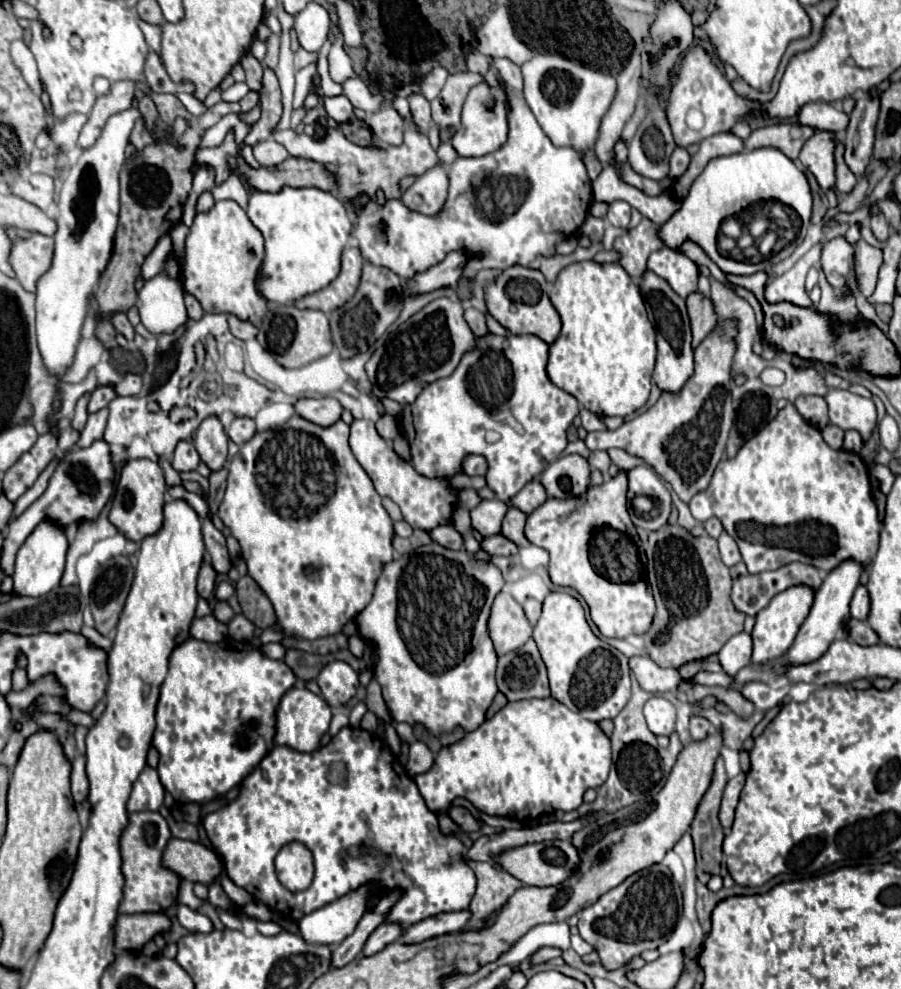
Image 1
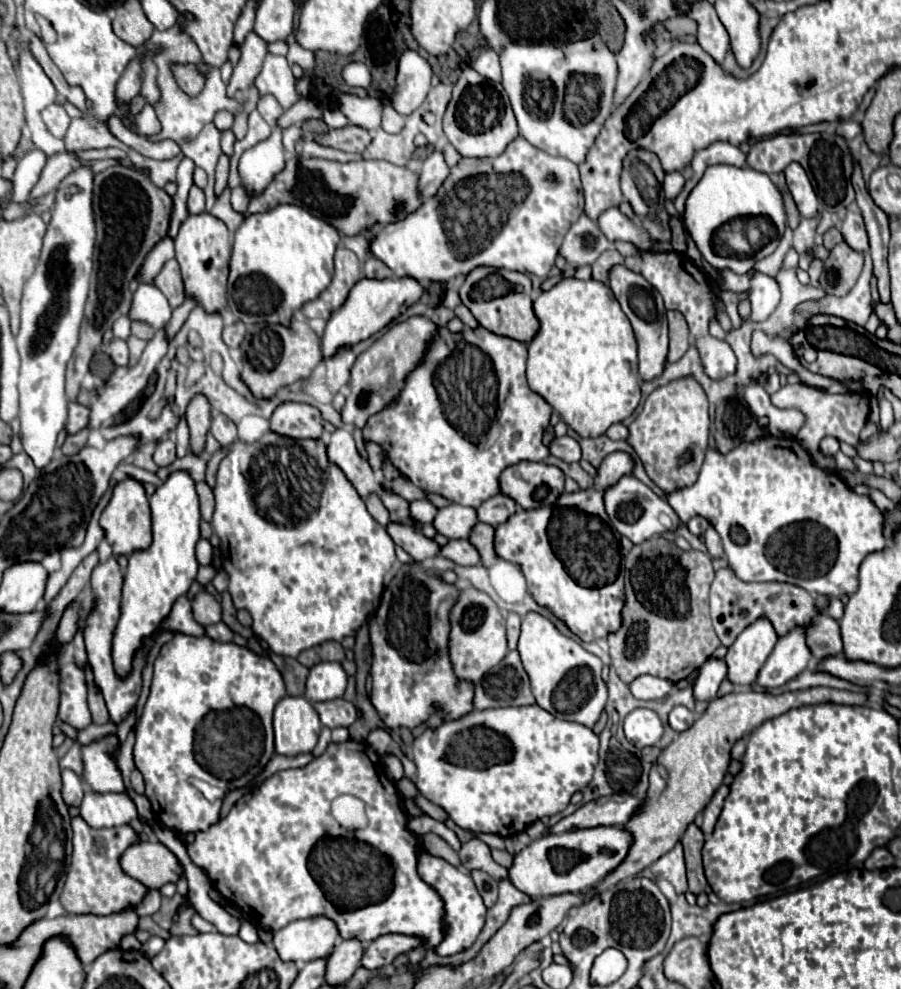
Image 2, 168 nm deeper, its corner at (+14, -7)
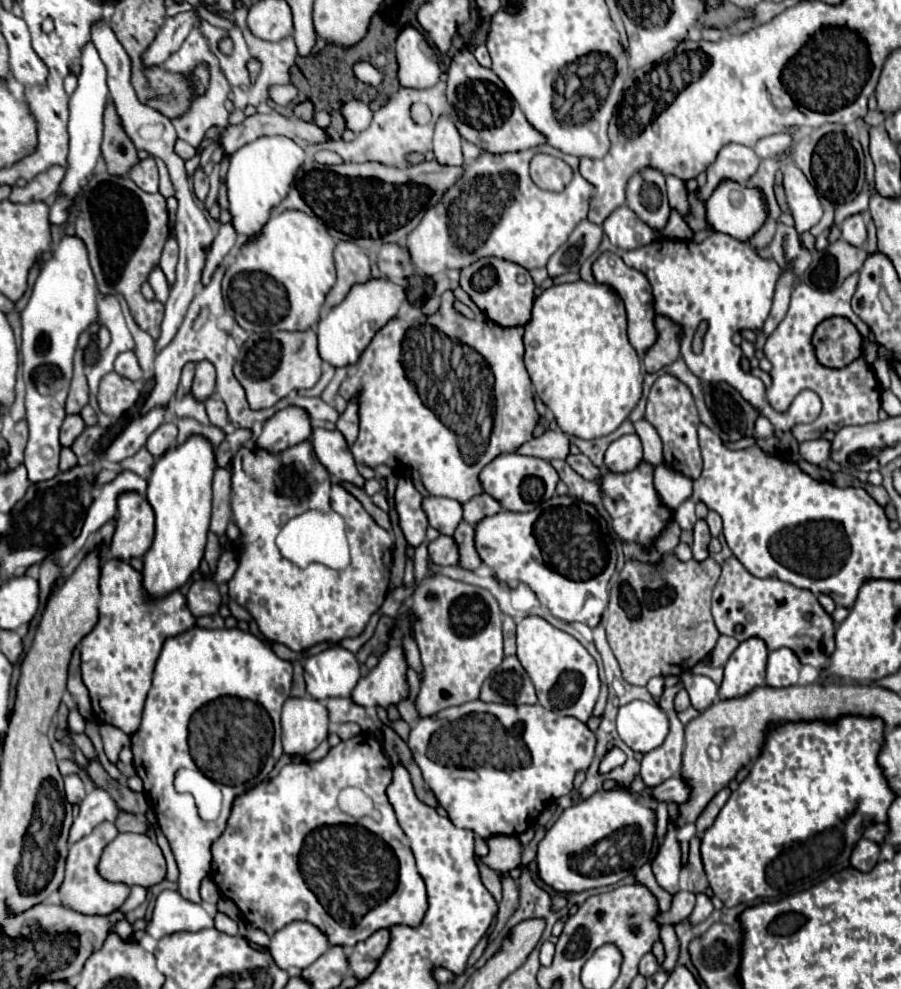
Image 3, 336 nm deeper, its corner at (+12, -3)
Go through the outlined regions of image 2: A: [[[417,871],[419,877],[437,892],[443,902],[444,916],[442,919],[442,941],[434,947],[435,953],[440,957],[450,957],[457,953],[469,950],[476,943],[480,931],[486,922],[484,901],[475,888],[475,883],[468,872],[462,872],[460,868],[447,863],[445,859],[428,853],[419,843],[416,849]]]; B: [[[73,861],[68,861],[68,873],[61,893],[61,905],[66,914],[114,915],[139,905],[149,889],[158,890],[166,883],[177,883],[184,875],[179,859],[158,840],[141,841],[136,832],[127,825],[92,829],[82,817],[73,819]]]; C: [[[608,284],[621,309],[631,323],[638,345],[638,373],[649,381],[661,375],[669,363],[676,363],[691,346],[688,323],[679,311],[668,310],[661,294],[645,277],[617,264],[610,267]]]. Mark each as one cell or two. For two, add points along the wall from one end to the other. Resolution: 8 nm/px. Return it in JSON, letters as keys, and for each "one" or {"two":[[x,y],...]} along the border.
{"A":"one","B":{"two":[[140,842],[132,842],[117,861],[124,872],[135,878],[147,890]]},"C":{"two":[[668,310],[665,315],[668,338],[665,360],[668,363]]}}

